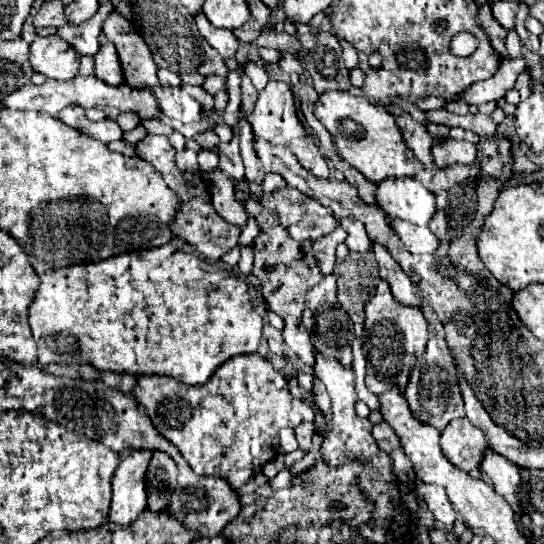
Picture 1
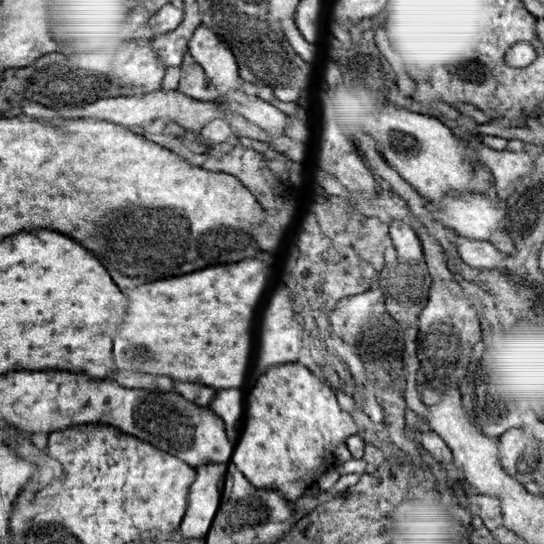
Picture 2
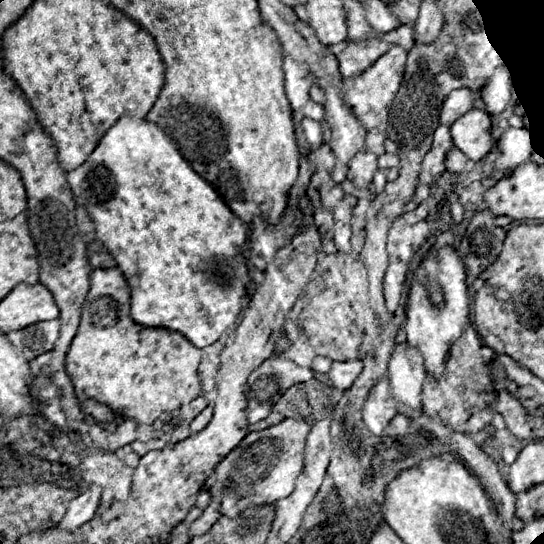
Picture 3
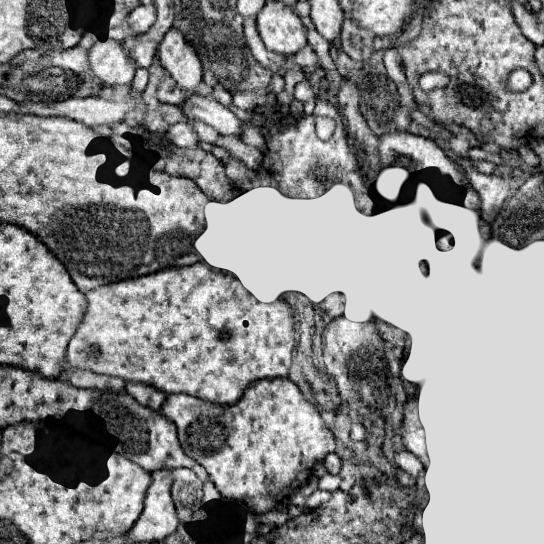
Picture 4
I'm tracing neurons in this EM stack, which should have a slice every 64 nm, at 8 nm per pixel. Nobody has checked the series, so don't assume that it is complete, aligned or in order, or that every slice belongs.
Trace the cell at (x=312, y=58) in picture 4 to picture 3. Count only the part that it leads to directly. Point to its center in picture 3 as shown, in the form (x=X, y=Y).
(x=456, y=161)

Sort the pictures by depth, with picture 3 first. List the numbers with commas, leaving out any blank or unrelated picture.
3, 1, 2, 4

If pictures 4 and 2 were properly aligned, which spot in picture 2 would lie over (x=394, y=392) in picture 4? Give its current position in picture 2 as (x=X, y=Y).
(x=412, y=372)

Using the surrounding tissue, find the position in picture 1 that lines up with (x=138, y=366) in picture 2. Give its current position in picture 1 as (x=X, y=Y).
(x=58, y=352)

